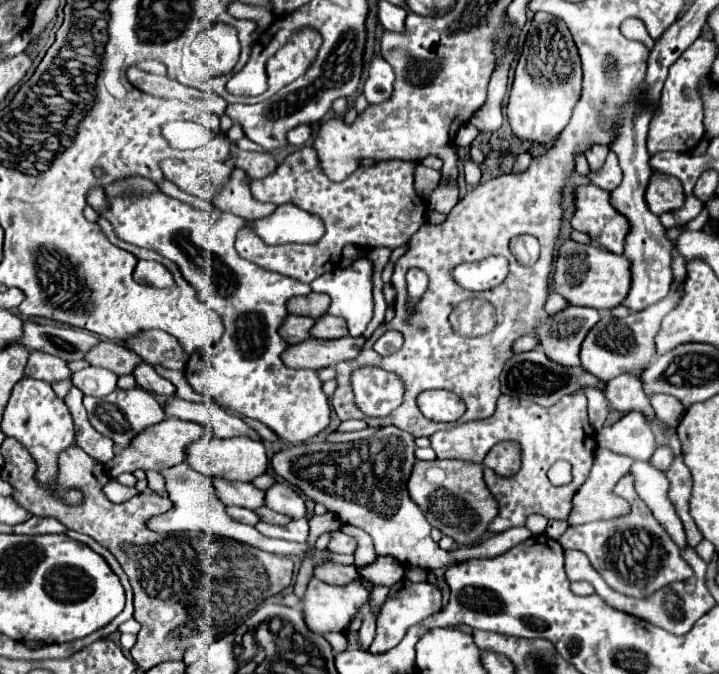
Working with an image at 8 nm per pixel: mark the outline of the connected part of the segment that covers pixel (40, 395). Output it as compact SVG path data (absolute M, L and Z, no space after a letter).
M27 376L21 378L13 386L9 402L5 406L3 420L1 420L1 432L5 436L15 438L27 448L27 452L33 456L37 464L35 480L43 488L49 488L49 490L61 488L57 484L57 458L65 448L75 444L75 428L73 428L71 412L65 408L65 402L55 396L51 386Z

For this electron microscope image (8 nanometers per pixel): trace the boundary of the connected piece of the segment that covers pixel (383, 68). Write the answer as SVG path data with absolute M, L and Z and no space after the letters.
M375 56L371 60L369 68L369 78L365 80L363 94L369 104L381 104L391 98L393 92L393 82L395 82L395 72L391 64L387 64L381 56Z

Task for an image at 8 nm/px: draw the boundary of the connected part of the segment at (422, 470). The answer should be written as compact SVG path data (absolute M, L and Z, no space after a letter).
M417 460L407 482L411 498L423 510L431 526L451 536L457 544L467 546L487 532L487 524L497 516L497 504L483 484L483 464L463 460Z

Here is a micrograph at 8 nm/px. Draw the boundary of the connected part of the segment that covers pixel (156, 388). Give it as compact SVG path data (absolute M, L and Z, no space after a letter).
M147 362L139 364L139 368L135 368L133 374L135 374L137 384L139 384L143 390L149 390L149 392L153 392L153 394L167 396L167 398L175 394L175 386L173 386L169 380L161 378L161 376L153 370L153 366L147 364Z

